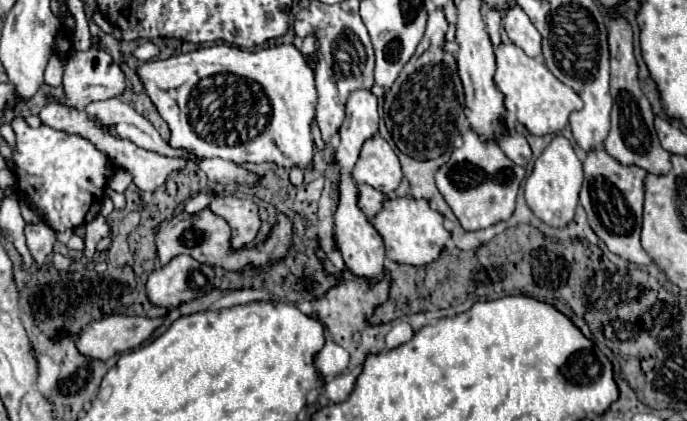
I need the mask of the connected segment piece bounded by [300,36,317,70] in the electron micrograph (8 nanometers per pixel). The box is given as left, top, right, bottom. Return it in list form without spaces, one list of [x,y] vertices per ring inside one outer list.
[[[308,36],[303,40],[302,47],[300,49],[302,54],[304,54],[306,61],[308,62],[308,64],[310,64],[310,68],[312,68],[313,70],[316,67],[316,64],[312,59],[312,55],[317,51],[314,43],[316,41],[317,40],[314,36]]]

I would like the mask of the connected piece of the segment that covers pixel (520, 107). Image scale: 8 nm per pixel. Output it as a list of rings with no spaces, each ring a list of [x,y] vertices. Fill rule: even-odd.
[[[500,44],[498,48],[494,48],[494,54],[496,54],[494,82],[498,90],[504,92],[506,96],[508,112],[512,112],[516,120],[524,124],[526,130],[534,136],[546,136],[564,130],[570,114],[582,108],[580,96],[572,88],[564,86],[542,60],[528,58],[514,44]]]

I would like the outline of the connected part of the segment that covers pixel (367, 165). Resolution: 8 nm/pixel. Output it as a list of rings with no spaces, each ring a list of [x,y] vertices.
[[[374,136],[364,142],[352,176],[358,184],[368,184],[384,194],[392,194],[402,180],[402,168],[390,144]]]

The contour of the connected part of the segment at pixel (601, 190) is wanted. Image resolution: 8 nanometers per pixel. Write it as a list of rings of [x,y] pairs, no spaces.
[[[602,148],[592,150],[584,162],[584,186],[580,192],[580,204],[586,210],[588,224],[594,234],[608,246],[616,256],[634,262],[650,264],[652,258],[640,246],[640,228],[642,228],[642,204],[644,204],[644,170],[638,166],[620,166],[612,156]]]

